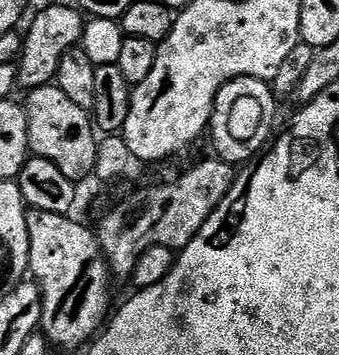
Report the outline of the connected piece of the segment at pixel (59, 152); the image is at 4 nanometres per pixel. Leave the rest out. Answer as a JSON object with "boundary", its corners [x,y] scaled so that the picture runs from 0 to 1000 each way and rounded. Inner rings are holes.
{"boundary":[[[165,237],[118,242],[112,254],[83,256],[80,307],[86,315],[86,417],[112,445],[136,445],[162,462],[186,485],[189,496],[206,501],[215,515],[239,518],[251,499],[265,499],[280,473],[280,439],[286,437],[286,406],[292,397],[289,369],[268,330],[265,313],[233,304]]]}

